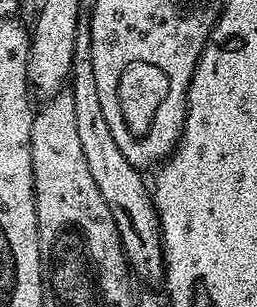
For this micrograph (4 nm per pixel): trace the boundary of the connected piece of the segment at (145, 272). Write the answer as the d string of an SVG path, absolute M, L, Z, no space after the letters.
M80 19L77 26L77 38L73 42L73 62L69 77L69 91L73 94L73 114L77 114L77 134L81 141L81 151L85 153L85 163L89 165L89 174L101 190L101 198L113 214L113 222L119 231L119 241L129 261L134 275L155 284L164 279L163 238L159 235L159 215L155 212L152 189L143 181L144 173L132 166L121 154L113 134L109 131L109 122L101 110L101 98L97 98L97 77L93 75L93 42L91 41L90 19Z

